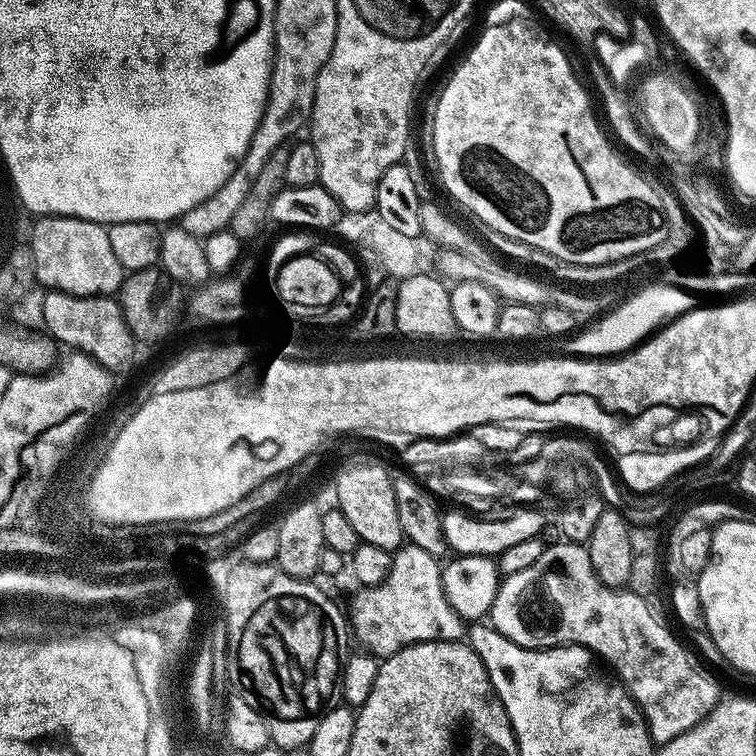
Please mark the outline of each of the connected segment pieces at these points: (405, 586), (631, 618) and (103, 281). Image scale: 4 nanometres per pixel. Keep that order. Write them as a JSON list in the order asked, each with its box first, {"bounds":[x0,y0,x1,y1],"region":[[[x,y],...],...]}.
[{"bounds":[350,543,466,658],"region":[[[405,543],[396,549],[390,566],[390,574],[386,574],[386,578],[378,586],[361,587],[360,593],[352,600],[350,632],[353,637],[356,635],[356,640],[364,647],[361,649],[365,653],[377,658],[387,658],[393,656],[398,650],[407,648],[410,644],[421,644],[427,640],[460,642],[465,639],[466,621],[453,610],[446,598],[446,594],[442,590],[441,571],[441,561],[435,556],[426,554],[426,550],[422,550],[422,546]]]},{"bounds":[490,544,722,746],"region":[[[549,544],[545,547],[542,558],[538,558],[538,562],[534,562],[534,566],[526,566],[526,570],[521,572],[507,573],[501,579],[500,589],[492,603],[490,613],[490,623],[496,631],[500,632],[512,644],[517,644],[523,648],[563,648],[566,644],[577,644],[583,648],[589,648],[593,657],[605,660],[611,671],[615,673],[621,684],[628,693],[631,694],[632,700],[639,706],[640,713],[644,716],[644,720],[648,723],[648,733],[652,735],[653,745],[659,746],[670,742],[674,738],[678,738],[678,734],[682,734],[686,730],[690,730],[694,726],[698,726],[698,722],[702,722],[710,714],[710,710],[714,710],[714,706],[722,698],[720,692],[720,684],[707,672],[704,668],[696,665],[696,660],[680,645],[680,640],[652,613],[653,605],[649,601],[643,600],[638,594],[634,594],[630,590],[621,590],[619,588],[611,588],[606,586],[599,578],[598,574],[594,574],[594,566],[590,566],[590,554],[587,547],[583,544]]]},{"bounds":[32,216,126,296],"region":[[[40,216],[32,224],[36,229],[35,241],[32,245],[32,267],[35,279],[40,279],[45,289],[53,292],[65,292],[71,296],[112,296],[119,293],[120,283],[124,281],[126,269],[114,258],[114,250],[110,247],[108,229],[103,224],[77,216]]]}]

